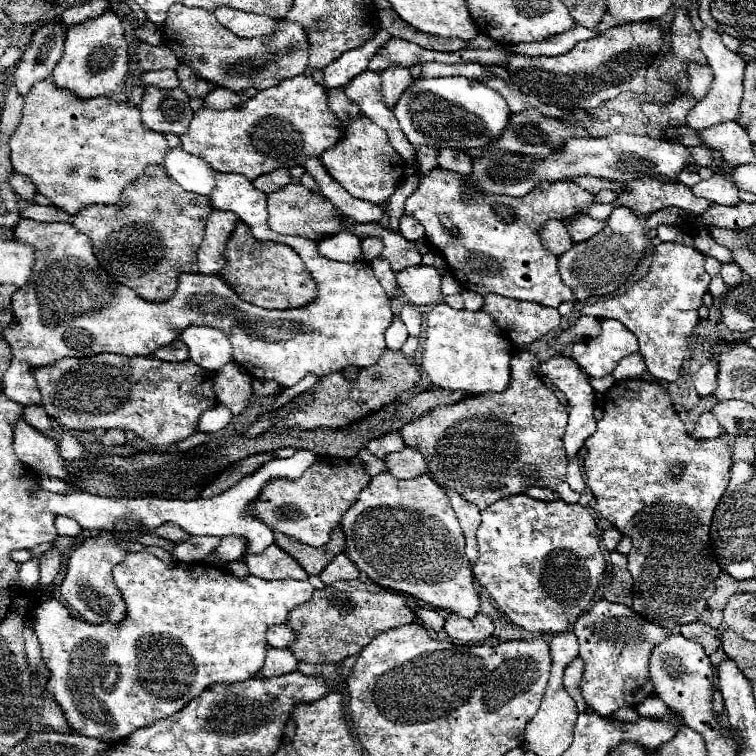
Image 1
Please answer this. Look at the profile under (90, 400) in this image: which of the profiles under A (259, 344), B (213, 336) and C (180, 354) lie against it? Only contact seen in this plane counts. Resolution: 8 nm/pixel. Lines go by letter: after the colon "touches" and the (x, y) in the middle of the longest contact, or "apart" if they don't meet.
A: touches (79, 357)
B: touches (200, 367)
C: touches (169, 360)

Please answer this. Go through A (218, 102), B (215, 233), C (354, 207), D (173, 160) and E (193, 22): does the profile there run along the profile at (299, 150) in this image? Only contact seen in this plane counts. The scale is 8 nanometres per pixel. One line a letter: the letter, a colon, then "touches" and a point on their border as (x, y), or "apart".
A: touches (222, 110)
B: apart
C: touches (311, 157)
D: touches (200, 158)
E: touches (280, 82)

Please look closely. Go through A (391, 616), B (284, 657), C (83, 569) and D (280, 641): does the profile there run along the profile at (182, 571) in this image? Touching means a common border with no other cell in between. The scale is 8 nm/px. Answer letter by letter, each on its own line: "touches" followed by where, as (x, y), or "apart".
A: touches (299, 604)
B: touches (264, 660)
C: touches (122, 596)
D: touches (267, 628)

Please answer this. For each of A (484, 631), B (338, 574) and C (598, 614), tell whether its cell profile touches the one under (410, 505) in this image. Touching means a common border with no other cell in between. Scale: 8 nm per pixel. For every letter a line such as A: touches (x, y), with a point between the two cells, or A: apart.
A: touches (464, 616)
B: touches (352, 561)
C: apart

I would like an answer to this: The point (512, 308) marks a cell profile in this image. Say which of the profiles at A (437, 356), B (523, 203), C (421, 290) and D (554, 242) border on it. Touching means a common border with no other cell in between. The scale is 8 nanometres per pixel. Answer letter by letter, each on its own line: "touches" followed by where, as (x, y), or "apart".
A: touches (499, 328)
B: touches (521, 299)
C: apart
D: apart

